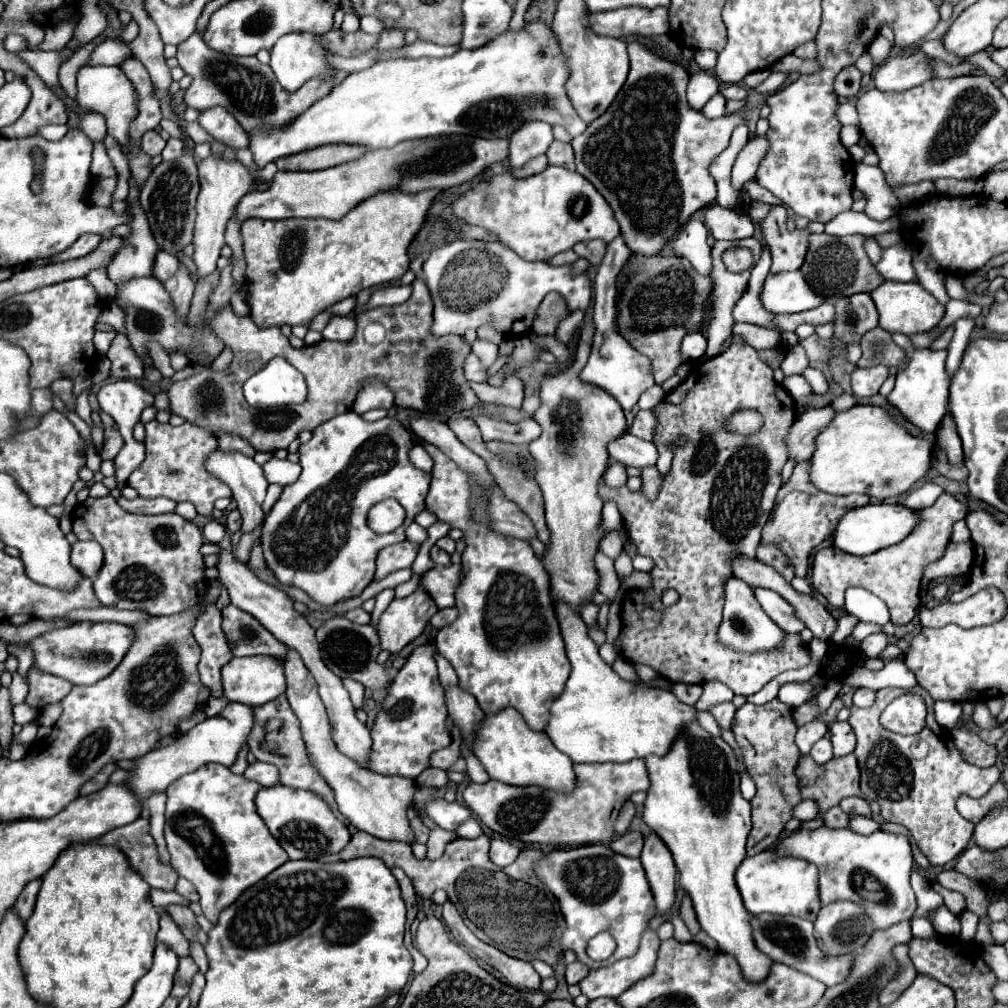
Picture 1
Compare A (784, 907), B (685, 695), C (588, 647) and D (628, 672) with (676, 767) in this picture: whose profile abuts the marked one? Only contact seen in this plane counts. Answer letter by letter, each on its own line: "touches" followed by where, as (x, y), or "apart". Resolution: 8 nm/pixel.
A: touches (738, 888)
B: apart
C: touches (673, 742)
D: apart

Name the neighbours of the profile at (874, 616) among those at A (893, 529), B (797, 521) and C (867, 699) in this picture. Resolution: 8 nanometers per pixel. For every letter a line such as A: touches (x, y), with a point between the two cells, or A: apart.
A: apart
B: apart
C: apart

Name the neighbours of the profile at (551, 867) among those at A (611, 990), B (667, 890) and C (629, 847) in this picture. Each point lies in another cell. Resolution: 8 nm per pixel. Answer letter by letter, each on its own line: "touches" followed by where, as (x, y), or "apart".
A: touches (623, 957)
B: touches (648, 883)
C: touches (620, 854)

